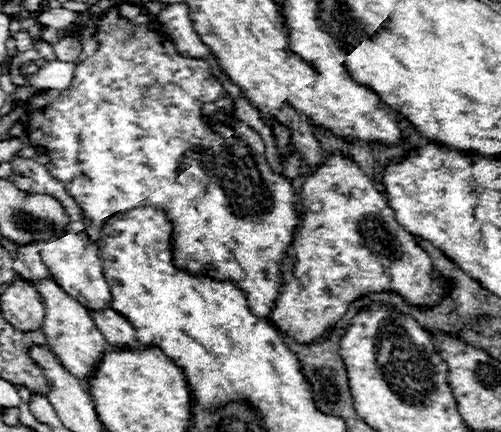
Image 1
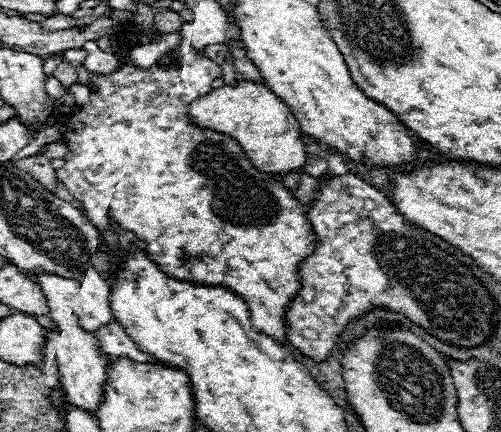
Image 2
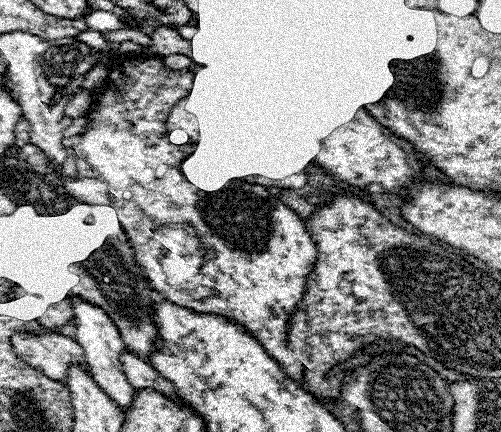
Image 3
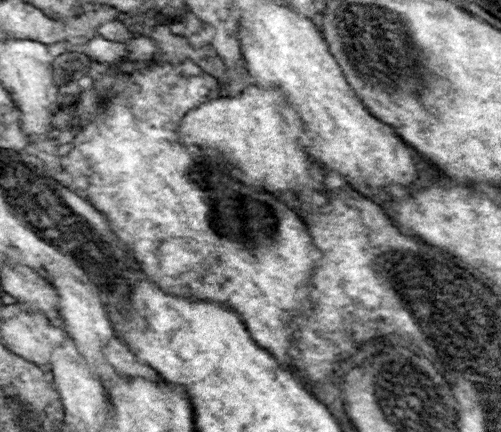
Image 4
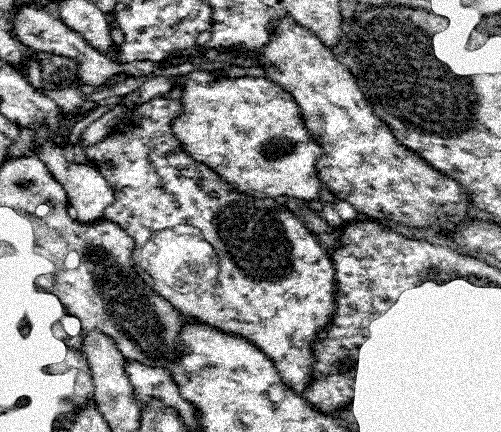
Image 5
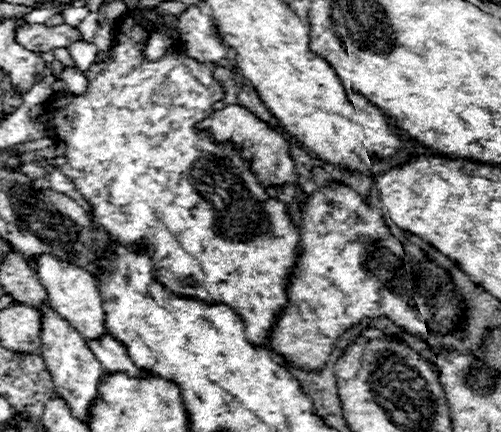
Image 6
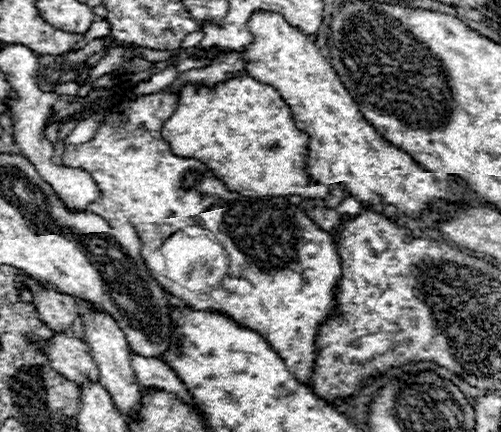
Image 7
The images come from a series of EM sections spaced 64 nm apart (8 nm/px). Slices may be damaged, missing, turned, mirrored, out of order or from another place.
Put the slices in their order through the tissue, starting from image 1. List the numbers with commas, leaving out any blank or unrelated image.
1, 6, 2, 4, 3, 7, 5

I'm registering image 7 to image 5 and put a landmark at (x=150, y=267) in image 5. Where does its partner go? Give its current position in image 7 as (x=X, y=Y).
(x=161, y=266)

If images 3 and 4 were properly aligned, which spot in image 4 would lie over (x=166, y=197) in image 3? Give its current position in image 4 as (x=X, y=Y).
(x=175, y=206)

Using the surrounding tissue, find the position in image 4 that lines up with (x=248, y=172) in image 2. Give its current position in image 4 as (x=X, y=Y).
(x=244, y=184)

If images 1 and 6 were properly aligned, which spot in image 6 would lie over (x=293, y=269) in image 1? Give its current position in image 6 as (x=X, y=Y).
(x=284, y=286)

